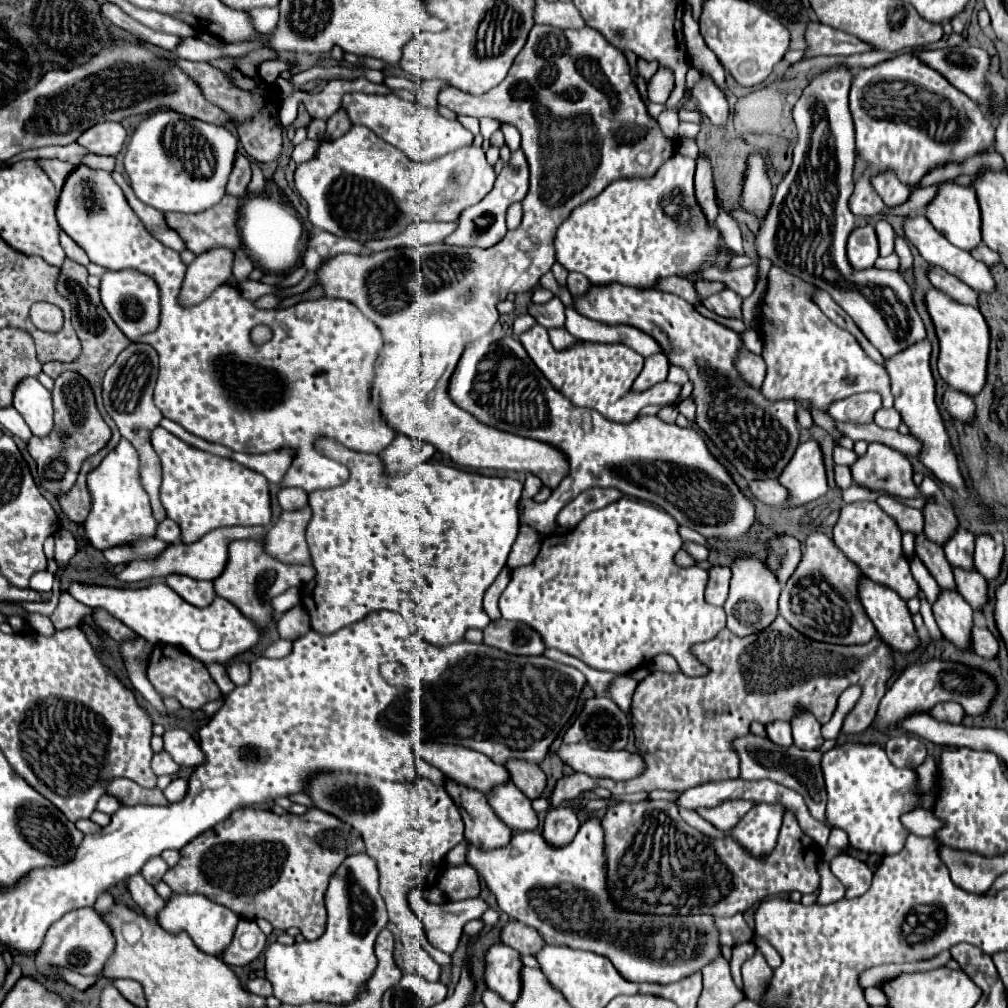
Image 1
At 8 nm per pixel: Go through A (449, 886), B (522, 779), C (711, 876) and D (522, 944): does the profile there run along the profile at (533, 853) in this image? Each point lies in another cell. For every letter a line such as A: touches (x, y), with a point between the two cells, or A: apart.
A: touches (472, 867)
B: apart
C: touches (636, 910)
D: touches (531, 927)

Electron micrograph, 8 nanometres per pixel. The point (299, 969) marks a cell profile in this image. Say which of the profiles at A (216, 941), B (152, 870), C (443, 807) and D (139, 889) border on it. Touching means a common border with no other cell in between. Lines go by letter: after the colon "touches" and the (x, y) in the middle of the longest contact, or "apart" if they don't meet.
A: apart
B: apart
C: touches (378, 884)
D: apart

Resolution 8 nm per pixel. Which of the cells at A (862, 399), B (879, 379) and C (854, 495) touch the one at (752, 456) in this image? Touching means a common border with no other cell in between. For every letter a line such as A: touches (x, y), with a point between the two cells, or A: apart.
A: apart
B: touches (778, 399)
C: apart

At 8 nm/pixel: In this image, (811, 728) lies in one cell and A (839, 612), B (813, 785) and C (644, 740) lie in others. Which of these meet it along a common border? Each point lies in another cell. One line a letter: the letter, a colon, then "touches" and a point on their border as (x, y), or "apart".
A: apart
B: touches (807, 749)
C: touches (808, 711)

